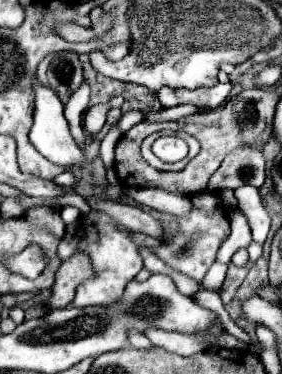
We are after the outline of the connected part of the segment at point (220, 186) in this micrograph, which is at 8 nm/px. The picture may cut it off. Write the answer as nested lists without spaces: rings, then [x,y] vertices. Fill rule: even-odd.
[[[243,146],[239,150],[231,150],[231,154],[227,154],[227,158],[223,160],[223,164],[219,166],[219,170],[211,176],[209,180],[209,186],[205,192],[221,192],[221,190],[235,190],[239,186],[245,186],[245,184],[251,184],[255,188],[259,188],[261,184],[265,182],[265,156],[263,156],[263,150],[255,150],[253,146]]]

